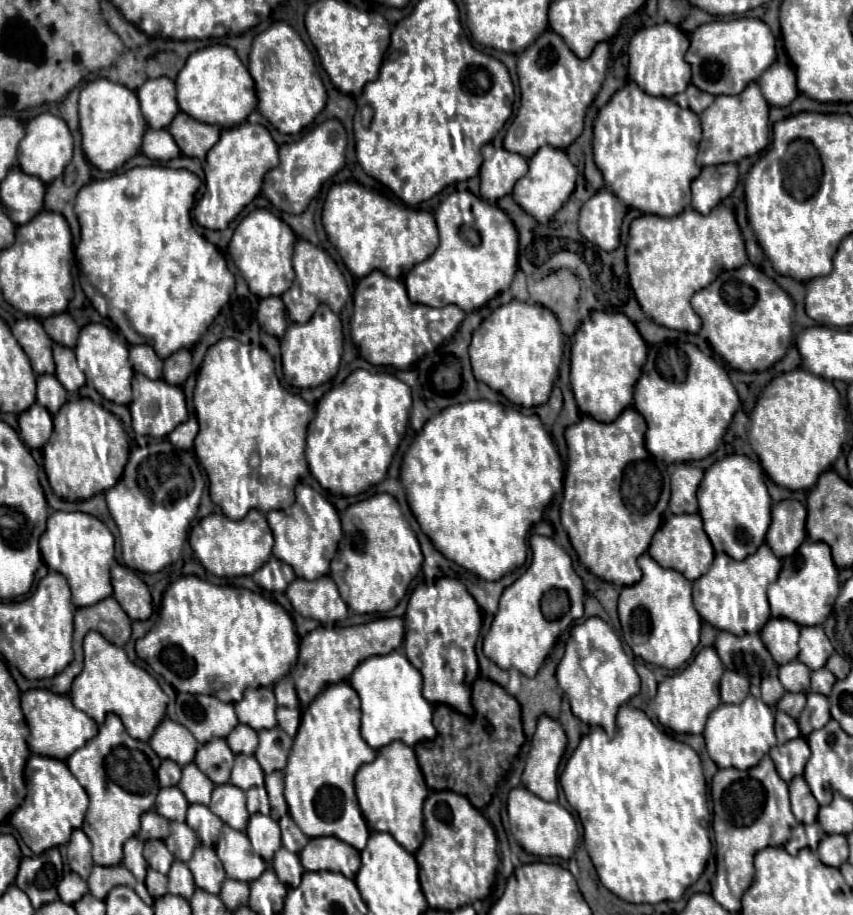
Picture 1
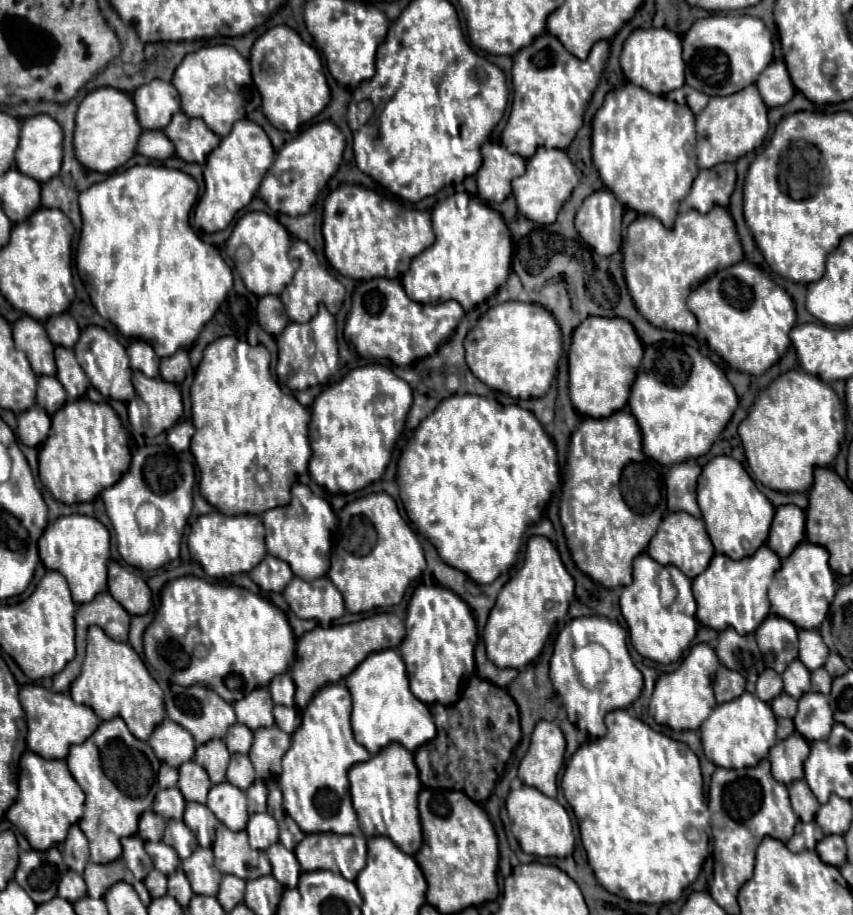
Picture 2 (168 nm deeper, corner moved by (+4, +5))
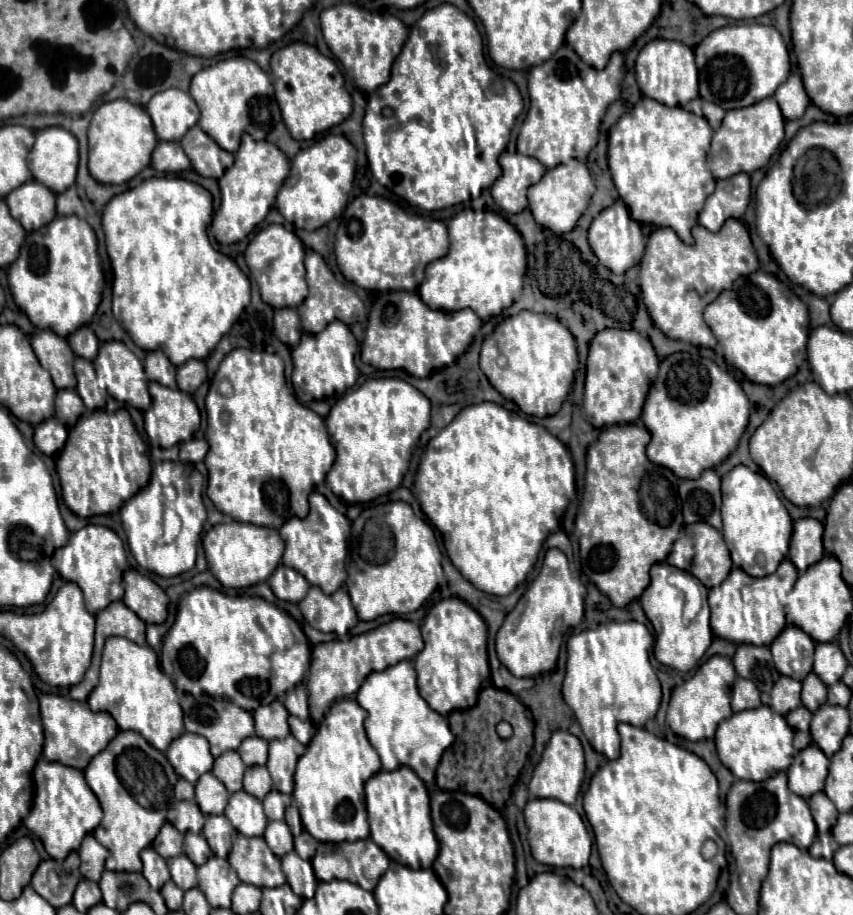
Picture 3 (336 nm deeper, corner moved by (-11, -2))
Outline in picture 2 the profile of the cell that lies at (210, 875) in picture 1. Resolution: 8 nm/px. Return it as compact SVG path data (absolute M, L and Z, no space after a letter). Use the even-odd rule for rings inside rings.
M197 847L191 857L181 861L181 869L189 877L189 883L193 885L193 893L205 893L215 895L219 889L219 883L223 875L213 863L213 851Z

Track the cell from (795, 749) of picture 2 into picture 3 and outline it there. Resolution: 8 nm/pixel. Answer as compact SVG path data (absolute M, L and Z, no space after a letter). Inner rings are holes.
M816 744L800 750L788 768L790 790L806 800L816 792L822 792L828 776L828 766L830 760L824 756L824 752L820 752L820 748L816 748Z

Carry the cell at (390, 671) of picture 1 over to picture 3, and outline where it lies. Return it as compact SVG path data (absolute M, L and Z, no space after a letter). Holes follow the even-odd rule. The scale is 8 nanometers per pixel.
M402 660L400 664L388 666L382 672L370 672L358 690L356 700L368 712L364 728L370 744L382 760L382 768L392 772L400 766L408 766L416 772L416 776L420 776L426 788L432 788L436 766L444 750L450 748L456 738L450 732L448 720L434 712L418 694L416 670L412 662Z

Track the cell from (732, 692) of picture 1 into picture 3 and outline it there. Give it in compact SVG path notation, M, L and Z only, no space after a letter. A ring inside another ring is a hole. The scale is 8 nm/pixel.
M736 678L734 690L732 690L732 710L742 712L748 708L758 708L760 706L760 692L752 680L740 680Z

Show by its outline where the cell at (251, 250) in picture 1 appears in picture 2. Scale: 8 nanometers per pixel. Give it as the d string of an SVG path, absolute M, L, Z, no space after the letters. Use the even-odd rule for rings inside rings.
M249 211L233 227L231 237L225 243L227 255L235 261L235 267L245 287L255 295L279 295L297 271L297 261L289 257L291 235L287 229L269 213Z

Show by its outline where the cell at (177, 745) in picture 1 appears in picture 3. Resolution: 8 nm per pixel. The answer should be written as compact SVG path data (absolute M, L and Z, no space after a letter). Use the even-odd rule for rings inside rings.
M190 732L178 736L166 750L166 756L174 772L192 784L196 784L202 774L210 772L214 764L208 740L204 740L204 736L192 736Z

